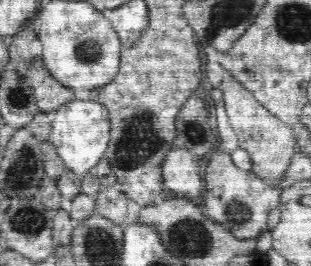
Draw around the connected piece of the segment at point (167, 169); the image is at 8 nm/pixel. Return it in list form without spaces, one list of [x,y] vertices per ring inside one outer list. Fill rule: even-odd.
[[[174,146],[162,165],[162,179],[168,195],[184,196],[189,200],[202,196],[202,160],[194,158],[186,148]]]

